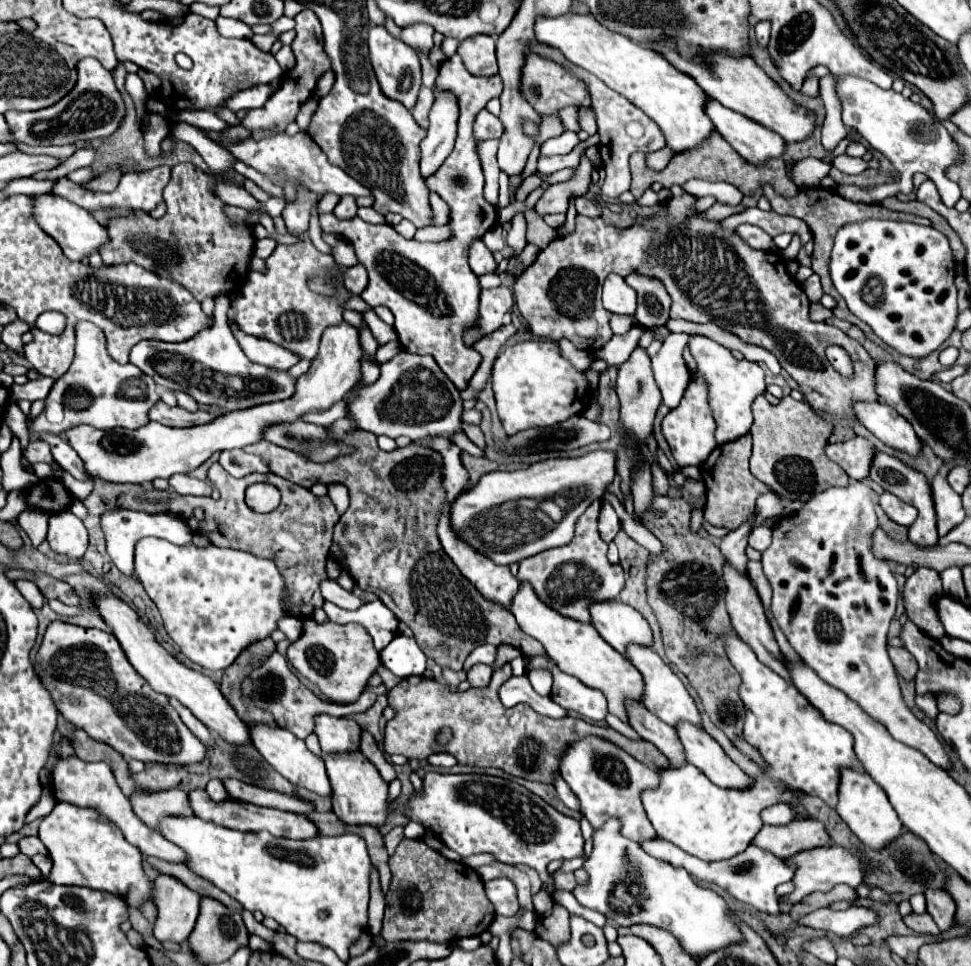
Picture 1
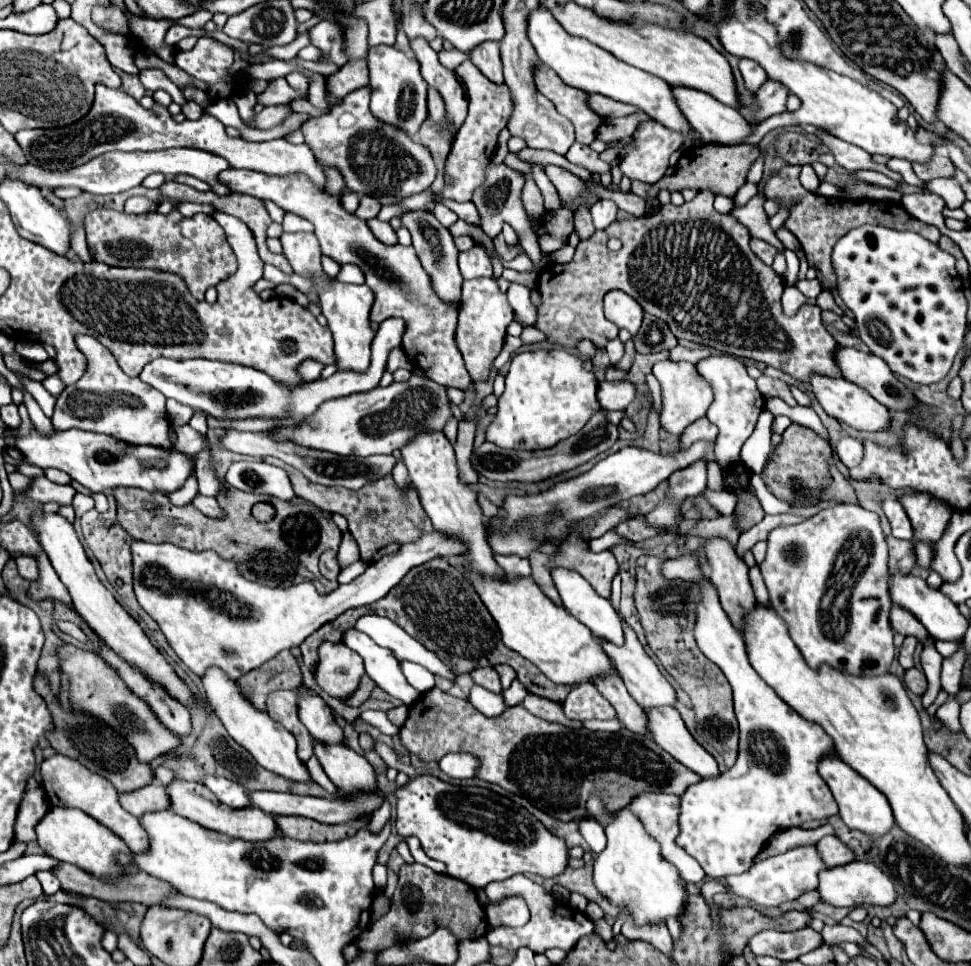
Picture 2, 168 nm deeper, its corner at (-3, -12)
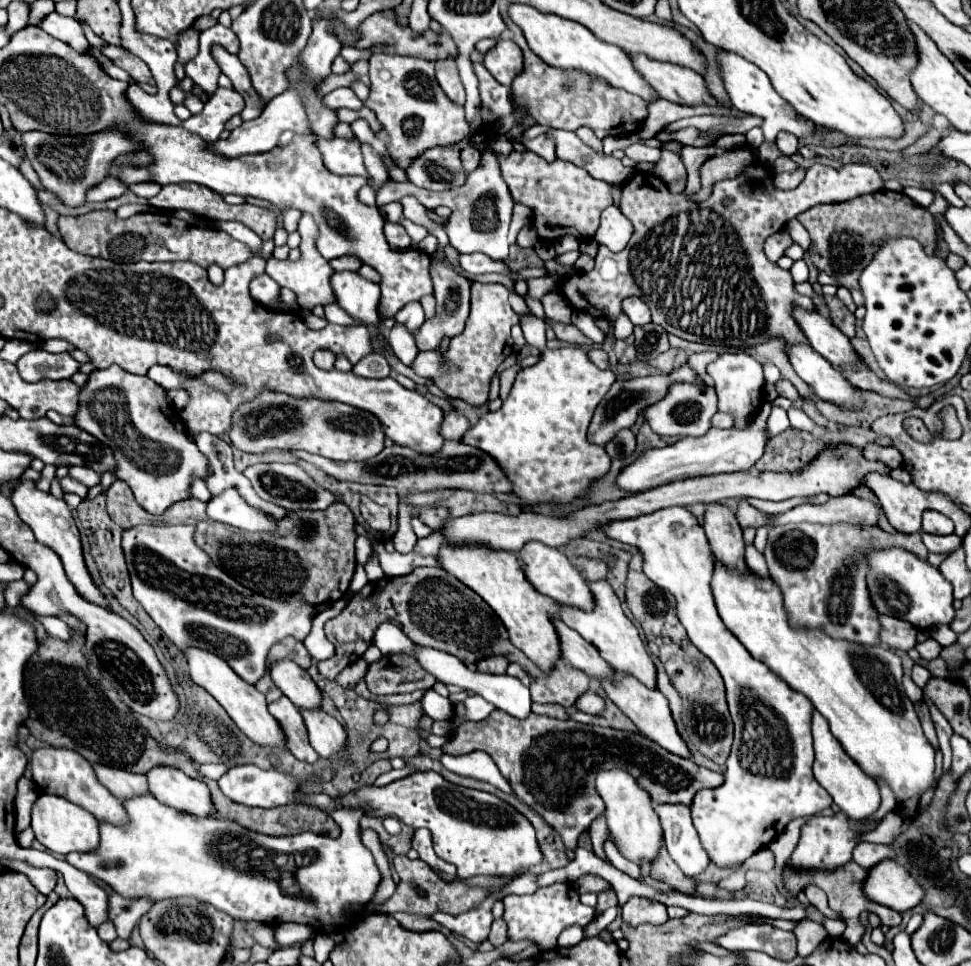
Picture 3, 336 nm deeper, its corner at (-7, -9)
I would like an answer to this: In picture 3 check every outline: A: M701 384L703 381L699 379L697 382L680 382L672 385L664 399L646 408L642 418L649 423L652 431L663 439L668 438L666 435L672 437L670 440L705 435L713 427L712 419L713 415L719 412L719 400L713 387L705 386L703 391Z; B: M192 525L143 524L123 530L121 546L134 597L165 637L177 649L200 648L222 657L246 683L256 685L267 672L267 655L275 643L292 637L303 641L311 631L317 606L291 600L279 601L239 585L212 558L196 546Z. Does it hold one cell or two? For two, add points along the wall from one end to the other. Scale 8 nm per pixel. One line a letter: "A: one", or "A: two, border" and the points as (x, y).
A: one
B: one

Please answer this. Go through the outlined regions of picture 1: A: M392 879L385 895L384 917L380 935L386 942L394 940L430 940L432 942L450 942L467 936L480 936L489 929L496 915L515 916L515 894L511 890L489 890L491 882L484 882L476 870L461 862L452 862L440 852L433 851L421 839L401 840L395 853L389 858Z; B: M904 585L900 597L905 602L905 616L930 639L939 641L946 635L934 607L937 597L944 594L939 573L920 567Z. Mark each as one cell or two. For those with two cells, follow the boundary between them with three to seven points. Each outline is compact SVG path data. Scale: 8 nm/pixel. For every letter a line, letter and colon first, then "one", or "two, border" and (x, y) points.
A: two, border (484, 882), (483, 888), (486, 898), (496, 914)
B: one

